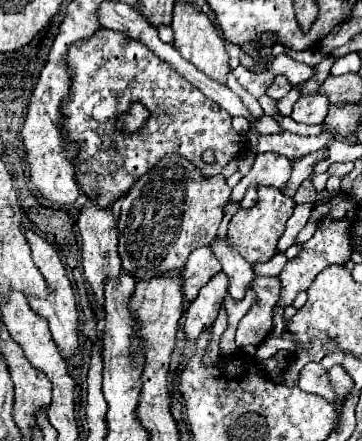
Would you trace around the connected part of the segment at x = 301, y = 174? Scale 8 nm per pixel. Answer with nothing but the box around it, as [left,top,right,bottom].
[282,147,328,197]

